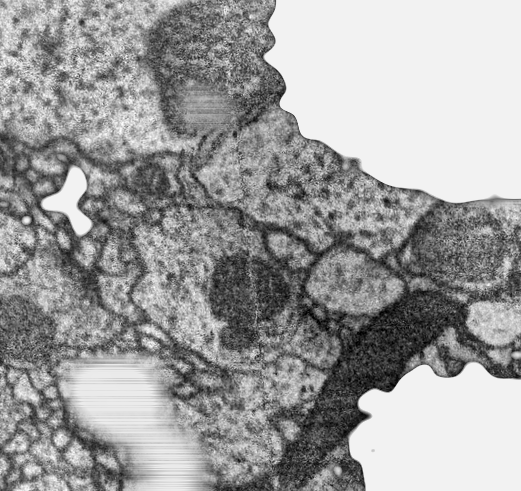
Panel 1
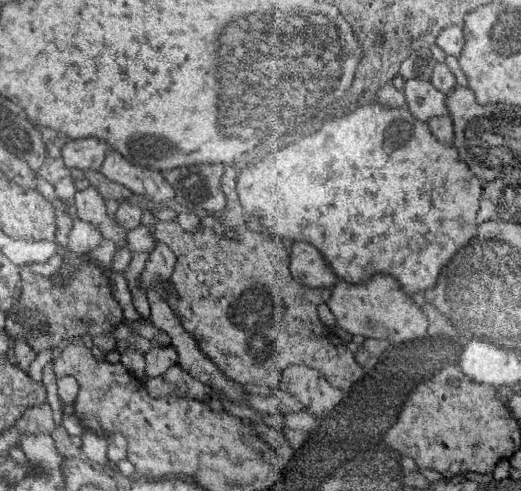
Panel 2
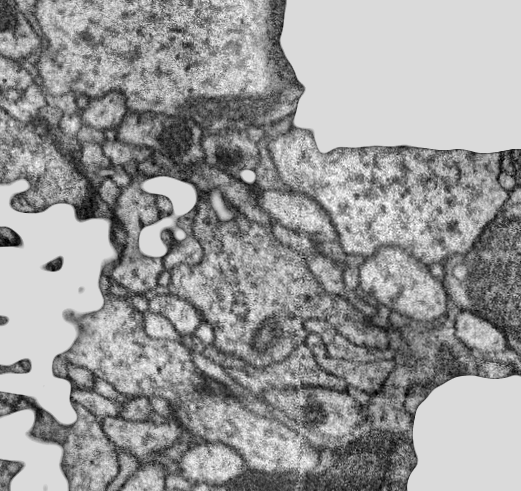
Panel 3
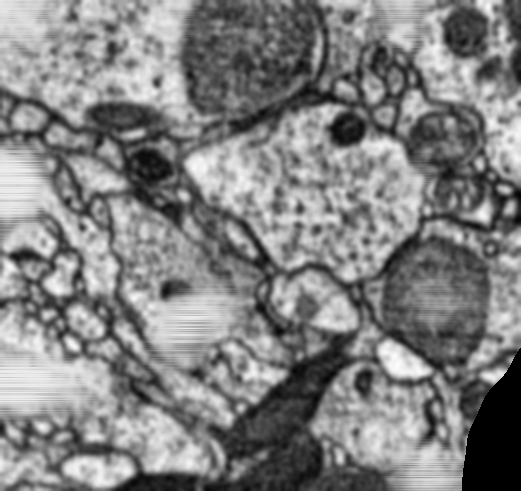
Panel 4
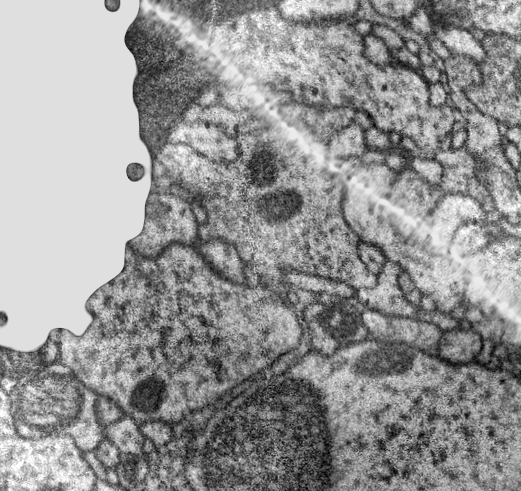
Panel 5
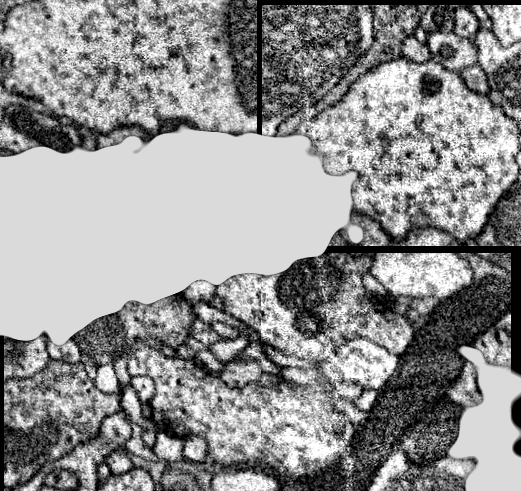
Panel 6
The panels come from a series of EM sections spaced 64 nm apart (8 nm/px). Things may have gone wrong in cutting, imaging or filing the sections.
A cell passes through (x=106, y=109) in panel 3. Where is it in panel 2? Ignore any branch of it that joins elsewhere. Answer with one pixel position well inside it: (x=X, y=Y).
(x=87, y=154)

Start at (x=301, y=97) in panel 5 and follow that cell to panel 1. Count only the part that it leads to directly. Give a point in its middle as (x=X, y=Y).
(x=230, y=439)

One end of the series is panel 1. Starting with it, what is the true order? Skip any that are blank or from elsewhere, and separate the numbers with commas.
1, 6, 2, 5, 4, 3

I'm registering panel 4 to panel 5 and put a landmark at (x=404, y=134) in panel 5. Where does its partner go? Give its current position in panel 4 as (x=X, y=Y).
(x=35, y=323)

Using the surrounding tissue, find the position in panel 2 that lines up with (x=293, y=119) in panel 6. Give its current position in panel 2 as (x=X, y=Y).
(x=259, y=145)

